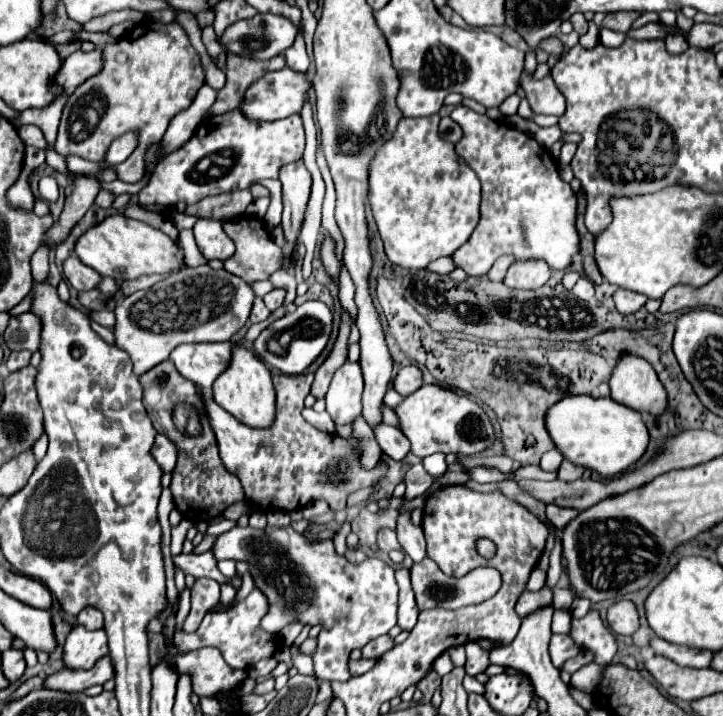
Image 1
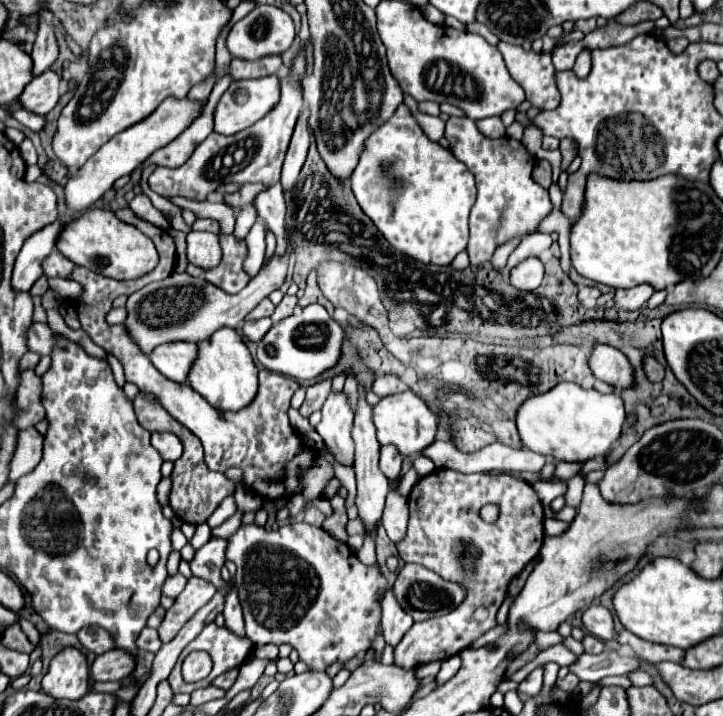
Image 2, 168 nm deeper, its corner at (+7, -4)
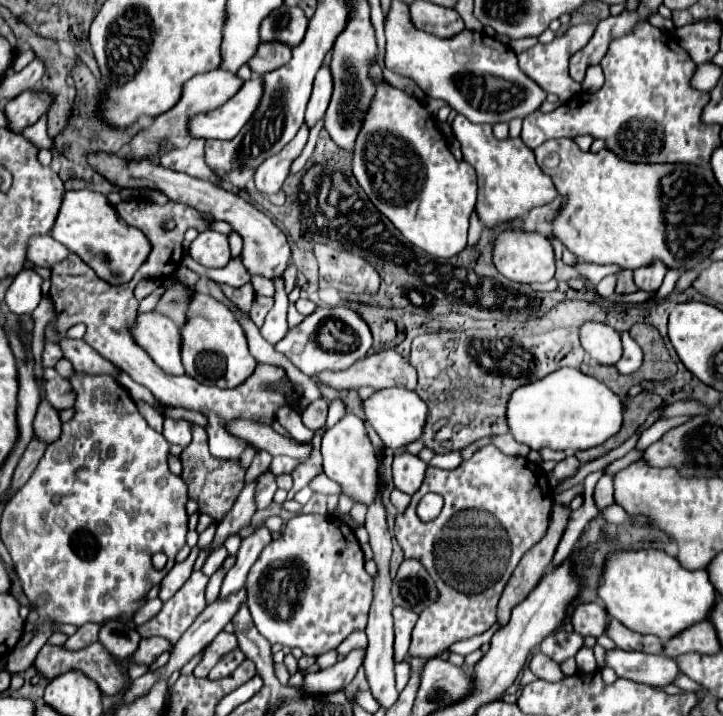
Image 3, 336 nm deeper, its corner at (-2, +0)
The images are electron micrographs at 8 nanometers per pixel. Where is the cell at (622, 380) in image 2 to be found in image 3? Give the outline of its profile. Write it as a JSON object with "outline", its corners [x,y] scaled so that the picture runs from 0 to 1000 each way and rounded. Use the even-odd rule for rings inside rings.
{"outline":[[[809,450],[801,458],[804,483],[815,494],[820,508],[853,508],[859,500],[856,464],[831,450]]]}

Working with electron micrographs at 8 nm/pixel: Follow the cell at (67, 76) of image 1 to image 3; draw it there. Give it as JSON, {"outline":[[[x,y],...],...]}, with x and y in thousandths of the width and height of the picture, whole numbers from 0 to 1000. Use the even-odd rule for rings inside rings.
{"outline":[[[43,126],[26,131],[24,137],[12,140],[4,148],[4,156],[10,165],[10,179],[18,182],[21,187],[32,187],[32,182],[37,176],[46,176],[57,165],[57,159],[65,156],[71,142],[73,142],[73,137],[62,126],[54,131],[46,131]]]}

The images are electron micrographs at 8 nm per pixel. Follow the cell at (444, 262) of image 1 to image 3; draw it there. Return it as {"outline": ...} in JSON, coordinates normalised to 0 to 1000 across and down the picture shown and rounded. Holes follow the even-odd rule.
{"outline":[[[654,296],[651,304],[649,304],[649,338],[646,338],[649,344],[657,344],[660,341],[663,330],[665,330],[665,321],[668,321],[668,313],[665,313],[663,302]]]}

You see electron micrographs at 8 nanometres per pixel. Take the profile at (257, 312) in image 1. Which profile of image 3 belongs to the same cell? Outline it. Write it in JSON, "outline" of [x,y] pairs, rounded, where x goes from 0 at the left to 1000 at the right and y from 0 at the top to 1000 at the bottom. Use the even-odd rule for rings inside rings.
{"outline":[[[382,388],[378,391],[380,397],[380,413],[379,426],[369,444],[367,444],[367,453],[361,458],[361,469],[372,478],[372,480],[383,480],[394,464],[400,461],[397,458],[397,430],[400,430],[400,419],[397,419],[397,411],[394,411],[393,388]]]}

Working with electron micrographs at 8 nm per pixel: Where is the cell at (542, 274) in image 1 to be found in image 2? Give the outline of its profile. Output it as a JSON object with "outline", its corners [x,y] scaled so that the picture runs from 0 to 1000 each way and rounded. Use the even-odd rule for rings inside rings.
{"outline":[[[728,360],[705,377],[705,397],[725,408],[739,408],[750,397],[752,372],[744,360]]]}

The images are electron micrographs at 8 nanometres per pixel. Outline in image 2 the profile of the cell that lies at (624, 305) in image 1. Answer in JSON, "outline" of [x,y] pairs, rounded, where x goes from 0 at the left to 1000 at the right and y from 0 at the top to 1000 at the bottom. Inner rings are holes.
{"outline":[[[885,397],[885,399],[877,399],[877,402],[869,402],[869,405],[852,405],[849,411],[849,425],[860,433],[885,433],[896,416],[905,411],[902,399],[896,397]]]}

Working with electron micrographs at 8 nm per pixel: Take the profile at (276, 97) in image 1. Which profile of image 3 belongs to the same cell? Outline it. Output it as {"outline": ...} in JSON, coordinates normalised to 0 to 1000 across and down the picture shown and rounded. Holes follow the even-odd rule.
{"outline":[[[347,109],[336,117],[336,123],[314,140],[306,151],[295,156],[281,156],[261,168],[261,187],[264,193],[281,196],[320,196],[328,184],[342,173],[347,159],[353,156],[364,128],[361,109]]]}

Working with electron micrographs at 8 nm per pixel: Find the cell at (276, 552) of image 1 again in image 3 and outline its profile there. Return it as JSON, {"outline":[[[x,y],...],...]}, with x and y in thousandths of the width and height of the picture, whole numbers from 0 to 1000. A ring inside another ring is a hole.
{"outline":[[[416,718],[394,732],[389,751],[364,765],[342,804],[342,849],[355,880],[375,897],[400,905],[416,905],[422,916],[441,916],[466,905],[485,883],[508,874],[508,858],[516,838],[516,807],[505,799],[499,763],[488,740],[458,718]]]}

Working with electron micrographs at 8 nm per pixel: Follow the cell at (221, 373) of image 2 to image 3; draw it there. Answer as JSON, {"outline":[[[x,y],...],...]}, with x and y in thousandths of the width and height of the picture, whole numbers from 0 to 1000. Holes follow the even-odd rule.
{"outline":[[[272,402],[267,405],[261,430],[256,436],[256,453],[250,455],[250,503],[256,520],[272,534],[303,542],[331,539],[350,522],[355,511],[353,500],[344,494],[339,464],[320,433]]]}

